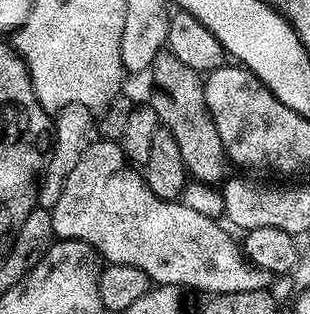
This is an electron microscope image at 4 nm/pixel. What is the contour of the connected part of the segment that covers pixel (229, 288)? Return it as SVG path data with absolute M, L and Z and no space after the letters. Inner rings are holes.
M98 138L86 149L82 154L82 158L78 158L78 166L74 166L74 170L70 170L70 174L62 186L62 194L50 211L52 221L54 222L54 234L57 238L61 240L81 240L82 242L86 242L96 251L97 257L103 258L107 263L138 266L138 270L146 273L149 281L156 286L161 284L175 284L184 290L187 290L187 288L197 288L200 292L208 292L207 294L234 294L235 292L245 292L246 290L265 290L269 287L268 283L274 280L273 272L265 268L257 268L245 260L241 245L237 241L235 244L228 237L227 232L215 224L217 221L213 217L207 216L206 214L198 214L198 210L190 210L190 206L186 206L180 200L163 200L162 198L158 198L158 194L154 194L154 190L150 190L150 186L144 181L143 175L133 167L128 157L124 155L123 147L114 140Z

